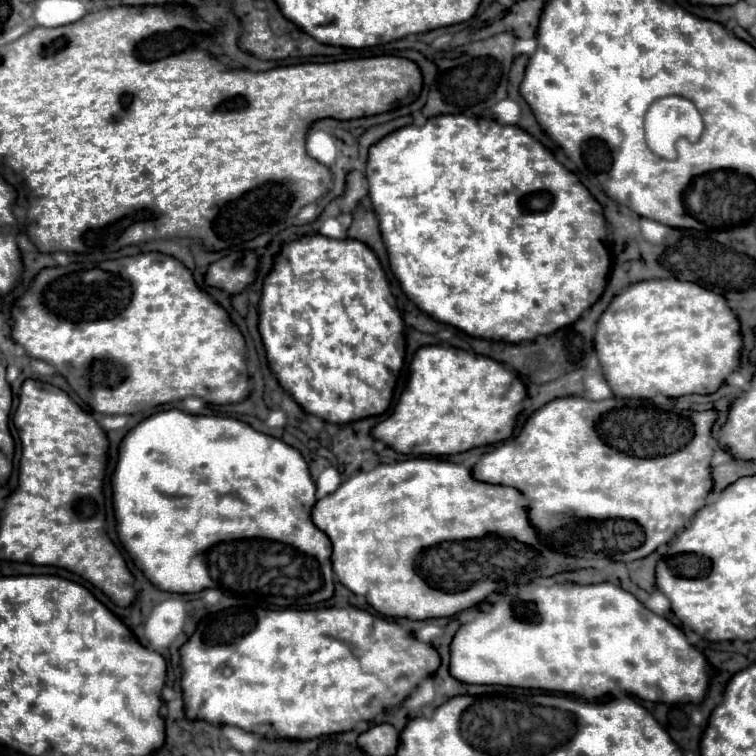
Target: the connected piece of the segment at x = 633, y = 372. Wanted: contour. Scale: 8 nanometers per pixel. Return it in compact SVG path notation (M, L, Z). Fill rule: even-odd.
M676 278L651 279L631 284L613 298L597 322L595 352L603 366L605 380L615 396L640 399L653 398L657 394L667 398L679 398L685 394L713 394L725 384L727 376L739 368L743 346L739 330L739 320L721 294Z

